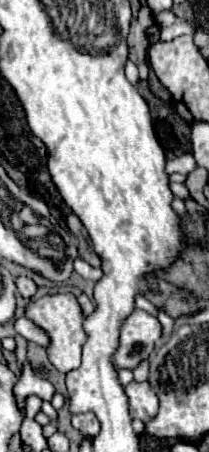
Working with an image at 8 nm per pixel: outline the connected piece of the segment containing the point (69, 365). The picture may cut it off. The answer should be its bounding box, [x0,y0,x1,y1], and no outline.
[26,294,86,372]

